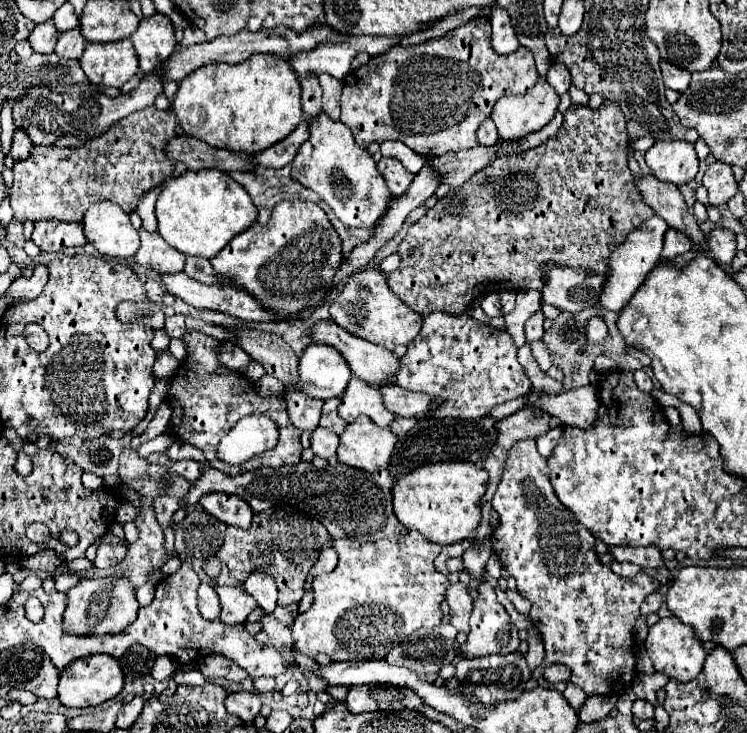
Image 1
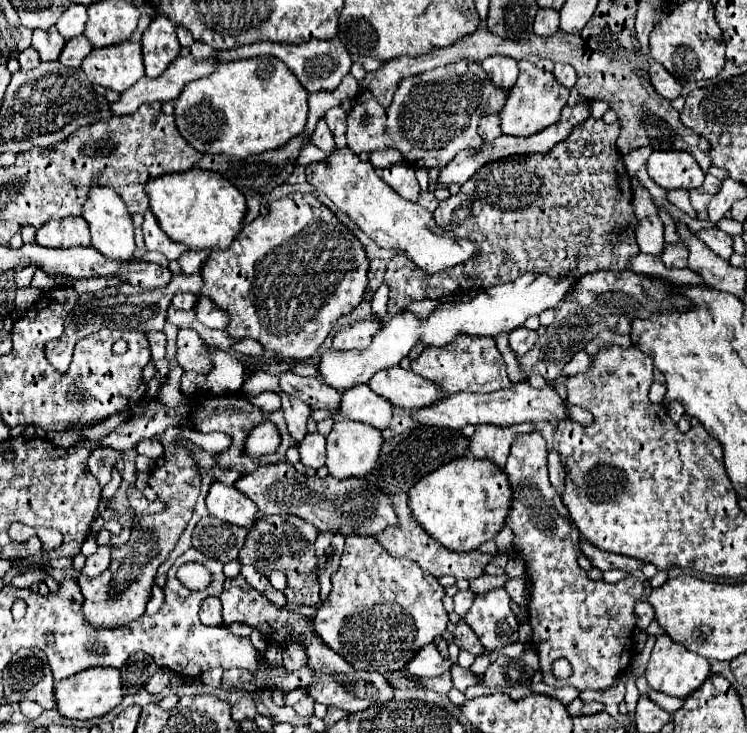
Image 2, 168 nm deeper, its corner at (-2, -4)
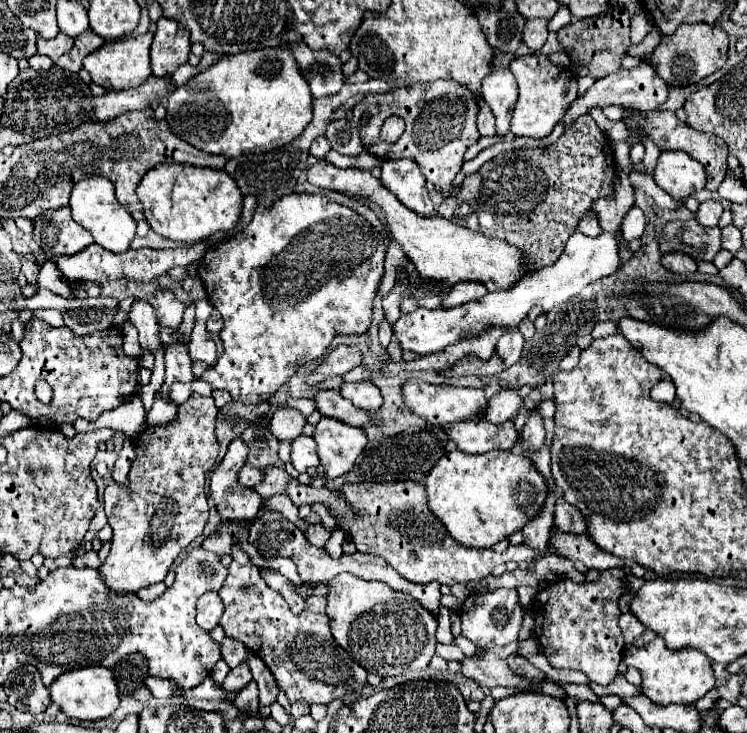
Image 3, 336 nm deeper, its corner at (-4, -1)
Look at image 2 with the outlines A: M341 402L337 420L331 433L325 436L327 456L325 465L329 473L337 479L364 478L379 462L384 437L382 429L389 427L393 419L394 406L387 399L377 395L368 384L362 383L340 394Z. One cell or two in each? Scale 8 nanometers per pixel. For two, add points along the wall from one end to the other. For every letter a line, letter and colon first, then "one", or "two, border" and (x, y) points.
A: two, border (338, 418), (343, 417), (365, 422), (380, 430)

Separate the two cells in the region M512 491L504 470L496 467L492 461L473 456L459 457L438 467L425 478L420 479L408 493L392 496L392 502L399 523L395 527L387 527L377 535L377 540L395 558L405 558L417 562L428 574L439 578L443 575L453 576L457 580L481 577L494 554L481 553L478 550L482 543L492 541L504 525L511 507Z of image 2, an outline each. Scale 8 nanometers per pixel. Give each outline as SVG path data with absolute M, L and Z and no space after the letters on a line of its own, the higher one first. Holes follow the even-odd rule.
M459 457L420 479L408 491L408 504L418 525L447 550L466 553L492 541L504 525L512 491L504 470L492 461Z
M408 493L392 496L392 502L394 511L399 516L399 523L395 527L387 527L387 529L377 535L376 539L383 545L384 550L395 558L405 558L412 562L417 562L424 571L434 575L436 578L443 575L452 575L457 580L471 580L484 574L485 567L492 561L494 554L481 553L479 550L466 553L456 553L456 551L447 550L441 543L432 539L415 521L408 504Z

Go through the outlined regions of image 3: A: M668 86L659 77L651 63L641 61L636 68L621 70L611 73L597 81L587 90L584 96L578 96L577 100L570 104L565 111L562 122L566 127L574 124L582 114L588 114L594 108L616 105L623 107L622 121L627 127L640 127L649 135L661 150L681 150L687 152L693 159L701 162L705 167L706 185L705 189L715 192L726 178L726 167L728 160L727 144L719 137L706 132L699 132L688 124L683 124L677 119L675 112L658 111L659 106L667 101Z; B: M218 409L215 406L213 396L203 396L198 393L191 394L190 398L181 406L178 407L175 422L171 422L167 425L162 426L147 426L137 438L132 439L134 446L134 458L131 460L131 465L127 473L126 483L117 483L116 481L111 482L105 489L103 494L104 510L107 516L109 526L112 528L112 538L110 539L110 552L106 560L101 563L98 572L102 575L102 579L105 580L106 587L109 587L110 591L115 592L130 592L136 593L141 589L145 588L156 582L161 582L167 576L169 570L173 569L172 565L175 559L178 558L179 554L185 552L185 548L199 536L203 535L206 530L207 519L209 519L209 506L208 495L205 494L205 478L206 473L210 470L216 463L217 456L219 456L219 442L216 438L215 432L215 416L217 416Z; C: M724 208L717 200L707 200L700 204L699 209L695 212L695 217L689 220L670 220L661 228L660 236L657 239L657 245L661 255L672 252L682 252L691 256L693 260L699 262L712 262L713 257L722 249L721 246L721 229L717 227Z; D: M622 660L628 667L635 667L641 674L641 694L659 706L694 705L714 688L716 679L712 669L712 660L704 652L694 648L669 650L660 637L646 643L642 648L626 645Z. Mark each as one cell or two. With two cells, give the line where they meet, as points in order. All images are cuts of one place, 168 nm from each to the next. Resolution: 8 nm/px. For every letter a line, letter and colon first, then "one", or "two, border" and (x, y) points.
A: two, border (624, 109), (632, 108), (640, 111), (657, 110)
B: one
C: two, border (693, 218), (702, 225), (716, 227)
D: one

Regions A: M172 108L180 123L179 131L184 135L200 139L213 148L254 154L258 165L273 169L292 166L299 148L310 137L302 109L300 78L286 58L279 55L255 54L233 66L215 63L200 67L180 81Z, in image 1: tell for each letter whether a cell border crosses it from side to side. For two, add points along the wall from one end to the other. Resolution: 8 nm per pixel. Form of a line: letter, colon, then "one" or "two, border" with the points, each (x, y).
A: two, border (304, 119), (289, 134), (255, 155)

